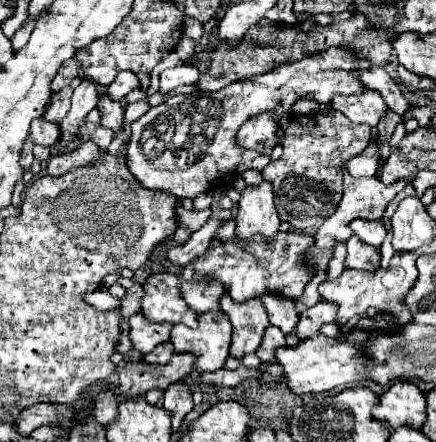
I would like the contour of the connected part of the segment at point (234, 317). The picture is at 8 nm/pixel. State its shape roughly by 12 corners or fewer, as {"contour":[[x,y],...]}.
{"contour":[[225,292],[221,310],[233,324],[229,352],[255,352],[269,326],[261,298],[235,302]]}

